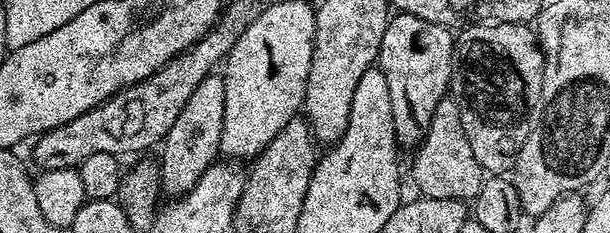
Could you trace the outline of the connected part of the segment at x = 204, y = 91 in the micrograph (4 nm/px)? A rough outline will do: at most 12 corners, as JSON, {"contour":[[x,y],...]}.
{"contour":[[223,77],[196,86],[160,145],[177,198],[220,156]]}

